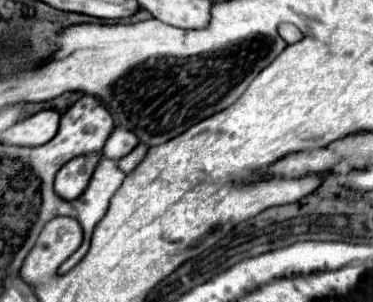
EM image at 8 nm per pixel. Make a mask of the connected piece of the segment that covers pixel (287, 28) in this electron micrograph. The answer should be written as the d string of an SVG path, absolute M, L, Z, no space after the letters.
M281 24L279 26L279 34L285 38L287 44L293 44L293 42L301 40L301 32L293 24Z

